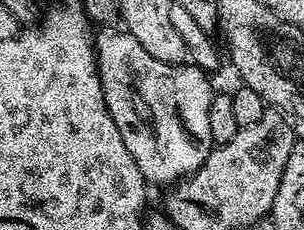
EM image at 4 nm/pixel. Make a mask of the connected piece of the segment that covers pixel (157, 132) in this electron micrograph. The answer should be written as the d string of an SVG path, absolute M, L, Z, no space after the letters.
M102 28L97 31L94 39L94 55L98 61L98 75L100 76L100 84L104 92L104 104L108 104L108 112L112 116L112 120L116 124L116 128L120 132L120 140L124 140L124 148L128 148L128 152L132 152L132 160L136 160L136 168L140 168L140 172L145 176L147 183L158 186L169 187L171 184L177 184L184 178L189 178L204 164L204 160L209 156L212 143L210 140L210 129L208 128L208 108L210 107L210 99L212 97L212 89L210 90L210 82L207 71L198 69L193 64L179 64L173 66L164 60L156 60L150 58L148 52L144 52L144 47L140 44L140 40L136 40L136 36L126 33L122 28Z

